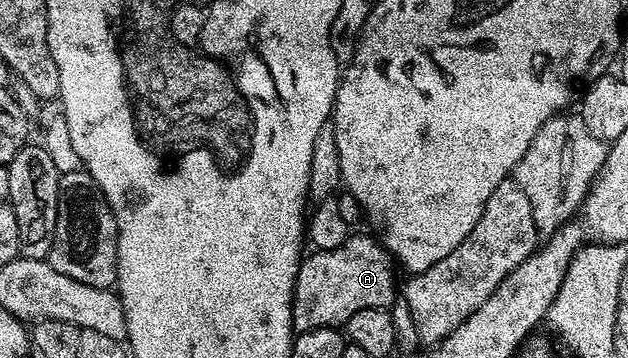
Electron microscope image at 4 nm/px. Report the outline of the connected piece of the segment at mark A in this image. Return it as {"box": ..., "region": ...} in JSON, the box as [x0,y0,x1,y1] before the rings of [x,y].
{"box":[292,235,396,334],"region":[[[351,235],[340,247],[320,249],[303,256],[298,264],[292,303],[292,323],[295,334],[316,327],[336,329],[345,326],[356,311],[368,307],[390,309],[396,298],[394,269],[396,262],[382,242],[370,237]]]}

